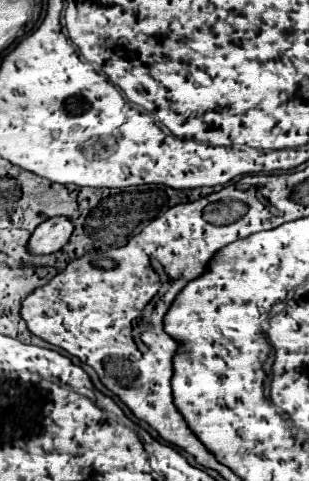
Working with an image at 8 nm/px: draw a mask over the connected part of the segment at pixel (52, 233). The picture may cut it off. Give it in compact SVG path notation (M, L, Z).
M53 217L41 223L27 241L27 249L33 255L51 255L67 245L73 233L73 225L65 217Z

